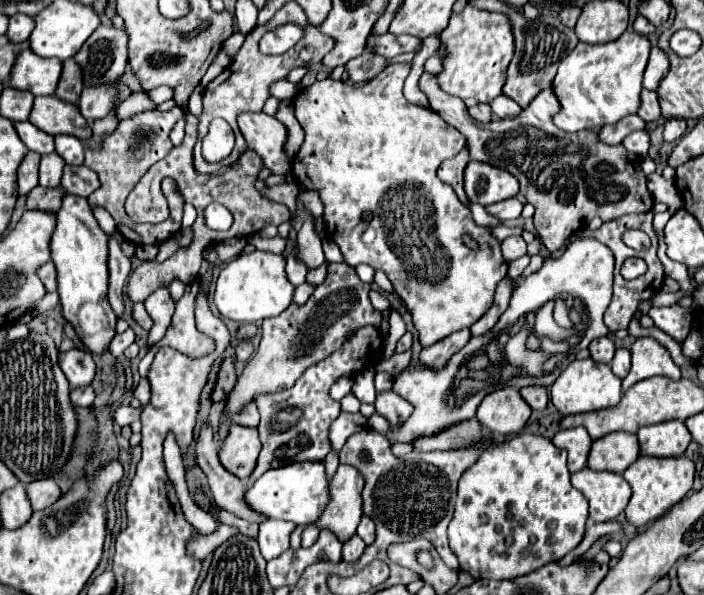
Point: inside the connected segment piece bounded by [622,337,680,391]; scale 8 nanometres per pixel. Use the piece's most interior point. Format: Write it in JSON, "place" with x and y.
{"place":[649,358]}

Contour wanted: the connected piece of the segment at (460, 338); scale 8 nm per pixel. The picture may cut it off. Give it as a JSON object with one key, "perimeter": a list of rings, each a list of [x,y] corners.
{"perimeter":[[[462,329],[462,331],[456,331],[452,335],[448,335],[446,339],[438,341],[436,345],[428,347],[428,349],[422,349],[420,353],[420,361],[432,369],[444,369],[444,365],[450,361],[450,357],[454,353],[458,353],[470,339],[470,331],[468,329]]]}

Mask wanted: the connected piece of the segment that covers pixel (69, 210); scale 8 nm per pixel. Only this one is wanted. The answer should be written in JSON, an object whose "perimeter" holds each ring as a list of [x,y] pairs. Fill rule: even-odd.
{"perimeter":[[[64,195],[62,207],[56,213],[56,231],[50,241],[52,261],[58,271],[58,293],[64,319],[70,321],[80,341],[92,355],[108,351],[116,335],[116,315],[108,303],[108,237],[92,215],[88,199]]]}

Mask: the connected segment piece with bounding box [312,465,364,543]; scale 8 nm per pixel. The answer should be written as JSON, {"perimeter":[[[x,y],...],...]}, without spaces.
{"perimeter":[[[340,465],[330,481],[330,503],[312,525],[336,533],[342,543],[348,541],[362,519],[362,487],[362,475],[350,465]]]}

